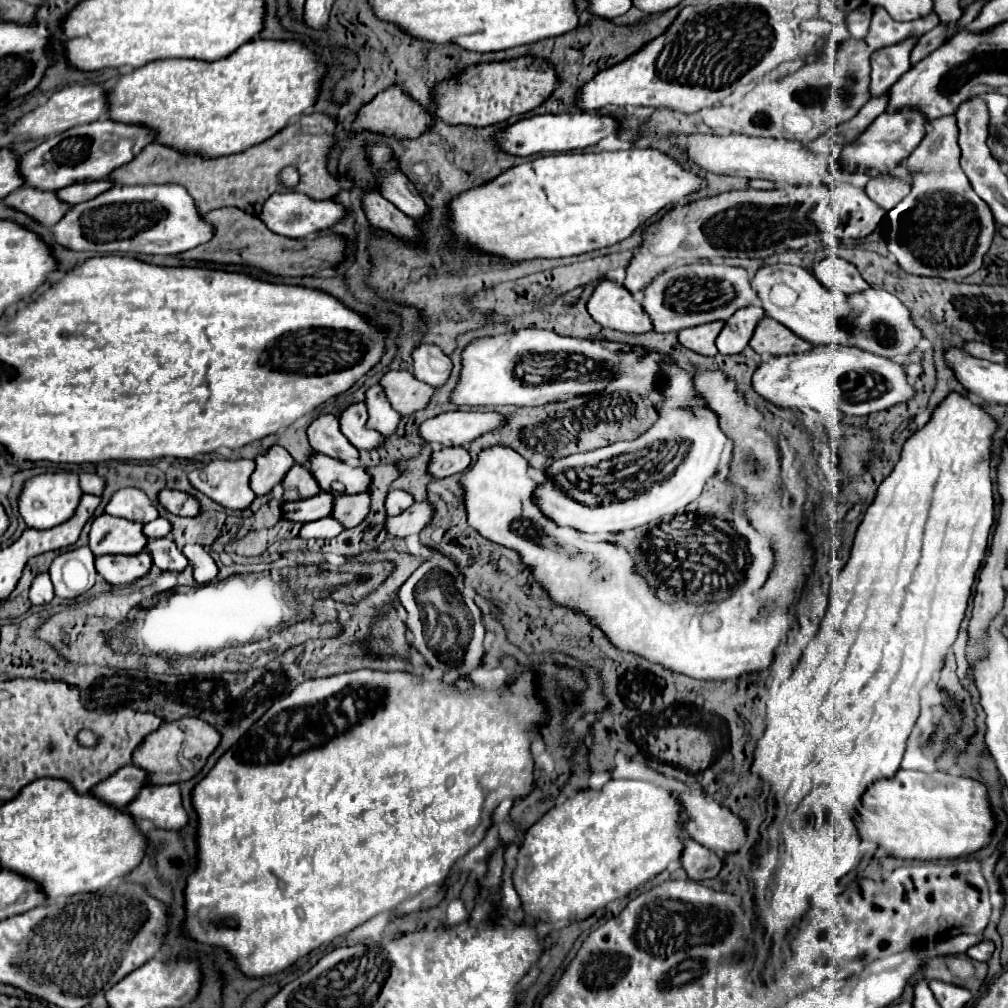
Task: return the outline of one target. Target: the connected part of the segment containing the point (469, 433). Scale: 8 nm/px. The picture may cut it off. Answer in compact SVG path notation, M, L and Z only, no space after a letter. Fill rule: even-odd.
M446 412L426 420L420 426L420 436L430 444L468 446L482 434L494 432L506 424L498 412Z

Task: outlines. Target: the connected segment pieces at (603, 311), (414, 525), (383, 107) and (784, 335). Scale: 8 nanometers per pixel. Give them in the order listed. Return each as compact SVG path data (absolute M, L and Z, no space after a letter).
M606 280L598 284L588 300L588 312L598 324L624 334L646 334L654 330L642 304L616 282Z
M416 502L408 510L404 510L400 516L390 516L386 520L386 530L390 536L406 538L410 534L418 534L424 526L430 524L434 516L434 506L426 502Z
M390 86L384 92L380 92L372 102L368 102L358 114L356 118L348 124L348 132L350 134L358 134L358 132L376 132L388 138L396 138L396 140L416 140L422 134L426 134L426 130L430 130L434 126L434 116L428 114L428 110L416 102L412 96L408 96L404 90L400 90L400 86Z
M764 316L758 322L758 326L750 338L750 346L758 354L768 354L768 356L808 352L814 348L810 342L802 340L800 336L796 336L792 330L788 330L780 322L772 320L770 316Z

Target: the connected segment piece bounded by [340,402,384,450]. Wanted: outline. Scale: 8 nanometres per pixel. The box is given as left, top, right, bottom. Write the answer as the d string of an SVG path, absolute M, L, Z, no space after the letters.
M364 402L352 404L340 416L340 430L358 450L376 450L384 444L384 436L376 434L374 430L368 430L366 420L368 420L366 404Z

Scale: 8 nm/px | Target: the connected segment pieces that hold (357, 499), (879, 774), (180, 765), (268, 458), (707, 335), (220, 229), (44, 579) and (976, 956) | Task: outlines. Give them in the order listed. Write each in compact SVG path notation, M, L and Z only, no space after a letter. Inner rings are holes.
M342 494L336 496L336 508L332 510L332 516L338 518L346 528L354 528L362 524L370 510L370 496L368 494Z
M950 392L934 408L930 420L922 428L918 428L904 442L898 464L894 466L890 476L878 486L876 498L868 506L866 516L864 516L862 524L858 526L854 546L852 546L852 556L850 556L842 574L838 576L838 580L832 586L830 608L828 608L828 614L822 622L822 630L818 634L818 640L814 642L812 650L808 654L804 654L804 658L800 660L792 678L786 684L782 684L778 688L778 692L772 694L772 698L768 700L766 730L764 730L762 738L758 740L752 770L762 780L766 780L770 784L772 798L776 800L778 806L786 808L788 816L782 824L778 824L778 822L768 824L764 834L770 842L770 848L756 862L756 866L750 866L746 876L754 882L753 909L756 914L756 923L761 927L764 934L773 938L771 940L774 944L780 944L792 927L802 919L802 914L808 910L810 894L816 888L824 886L826 882L838 882L846 872L850 872L858 864L858 856L862 854L862 840L856 834L854 816L856 816L856 810L858 810L860 796L864 794L864 790L874 780L892 778L892 774L896 774L896 770L900 768L900 760L902 760L902 754L906 750L906 740L908 740L908 736L914 728L914 722L920 714L920 692L932 682L934 674L942 670L946 650L954 644L954 640L958 636L958 628L964 620L964 612L966 612L966 606L968 606L972 584L974 584L976 572L980 570L982 560L986 556L988 536L990 536L990 530L994 526L994 488L992 488L992 480L990 480L990 458L992 458L992 442L994 442L996 430L998 430L998 420L992 414L984 412L984 408L978 402L972 402L970 398L966 398L958 392ZM816 814L820 814L820 818L822 818L820 826L814 824Z
M180 718L162 724L136 748L134 764L148 770L148 784L176 784L194 778L220 744L220 732L200 718Z
M272 446L266 454L256 456L256 470L250 478L250 486L258 496L270 494L274 486L278 486L288 470L294 464L294 458L282 448L282 446Z
M712 322L712 324L704 324L704 326L684 328L678 332L678 340L684 348L690 348L704 356L714 356L714 354L718 354L714 340L720 334L722 326L724 326L724 322Z
M218 208L204 216L208 222L216 226L216 236L204 246L196 246L184 254L182 258L192 260L208 260L218 264L246 264L258 266L274 276L318 276L324 270L334 270L346 258L348 238L328 232L318 234L314 238L284 238L280 234L270 232L258 216L246 214L238 208Z
M48 574L36 576L36 580L32 582L32 588L30 588L30 602L34 606L46 606L46 604L50 604L52 598L54 598L54 586L52 586L52 580L48 578Z
M982 940L982 942L974 944L972 948L968 948L966 954L968 954L972 960L982 960L982 962L986 962L986 960L990 960L992 952L994 952L994 942Z

